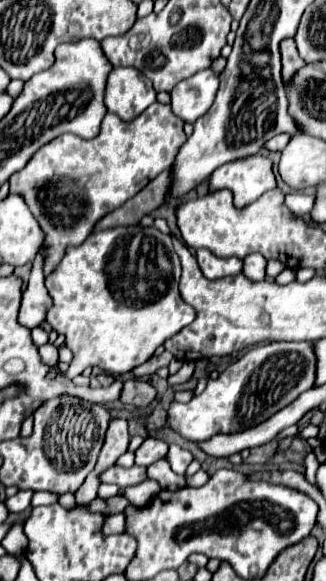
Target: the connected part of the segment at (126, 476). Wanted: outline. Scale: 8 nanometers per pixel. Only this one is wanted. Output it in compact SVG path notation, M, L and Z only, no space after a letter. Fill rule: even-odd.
M111 466L107 472L101 474L103 482L109 484L117 484L121 488L131 486L131 484L139 484L147 478L147 468L141 466L133 466L133 468L121 468L121 466Z

